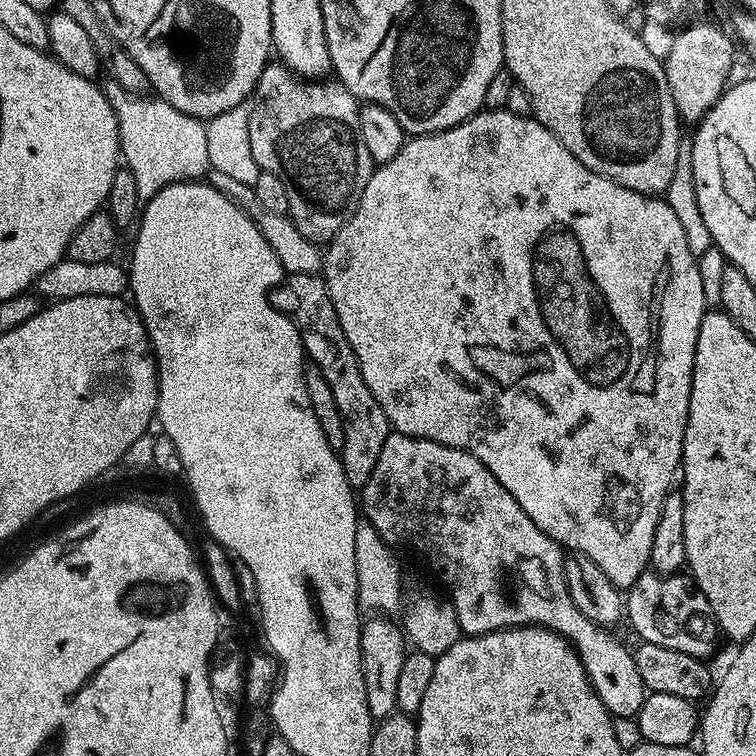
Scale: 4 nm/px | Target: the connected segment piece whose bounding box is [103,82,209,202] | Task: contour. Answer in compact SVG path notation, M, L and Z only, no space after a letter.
M111 82L105 83L103 90L116 112L120 155L137 183L137 198L140 202L147 202L168 184L181 180L199 181L209 171L205 121L151 95L132 96L122 90L122 86Z

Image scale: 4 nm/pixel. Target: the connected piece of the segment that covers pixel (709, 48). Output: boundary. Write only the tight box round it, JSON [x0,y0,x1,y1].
[662,22,738,126]

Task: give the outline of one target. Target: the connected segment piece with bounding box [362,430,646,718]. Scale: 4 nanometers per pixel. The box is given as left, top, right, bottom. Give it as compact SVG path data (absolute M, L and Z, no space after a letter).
M389 431L386 446L382 446L382 454L378 454L378 462L370 473L370 482L362 489L362 516L376 527L389 546L409 544L418 555L424 556L444 583L447 599L452 601L458 614L458 626L464 636L481 636L503 628L549 628L578 649L592 689L602 698L602 706L606 706L612 717L636 717L642 710L646 689L638 675L633 649L615 640L607 627L595 624L574 606L566 586L565 549L530 522L526 510L514 502L512 495L478 458L466 450Z

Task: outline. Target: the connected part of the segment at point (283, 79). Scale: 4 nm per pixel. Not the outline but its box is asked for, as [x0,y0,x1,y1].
[248,62,374,246]

